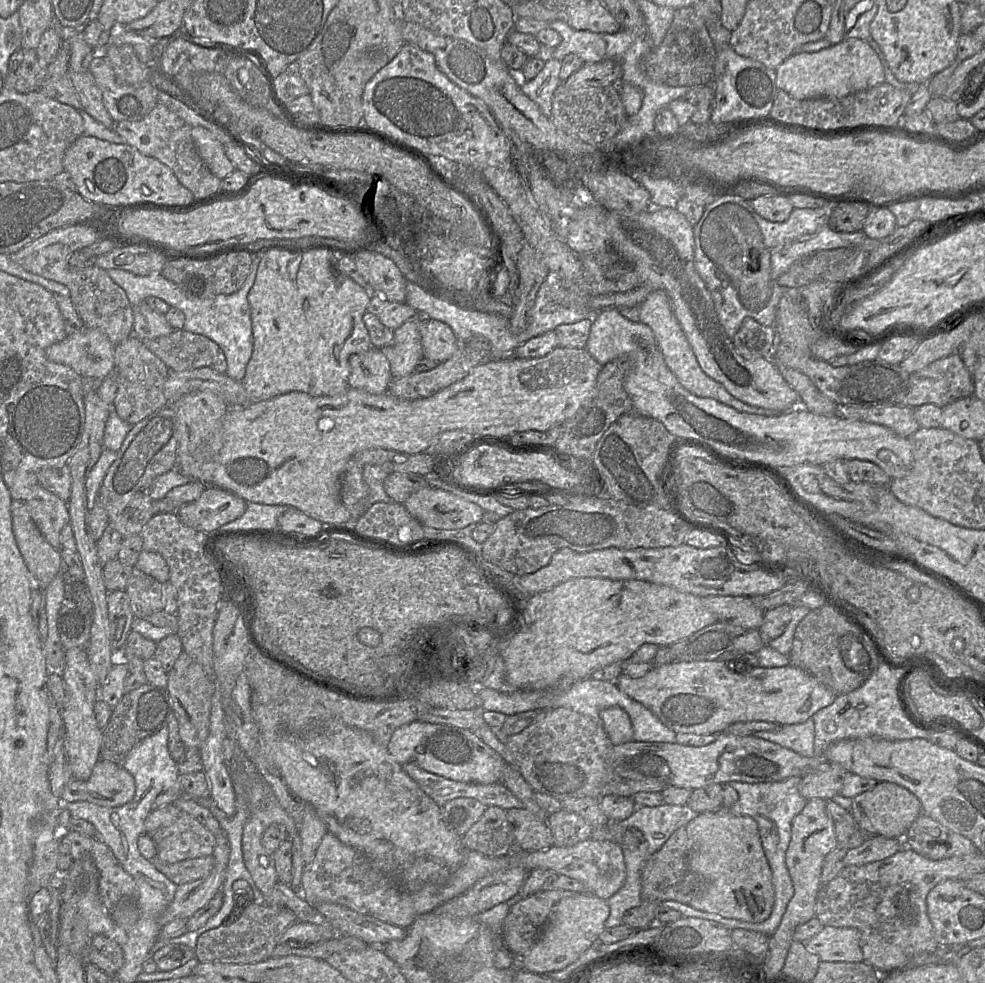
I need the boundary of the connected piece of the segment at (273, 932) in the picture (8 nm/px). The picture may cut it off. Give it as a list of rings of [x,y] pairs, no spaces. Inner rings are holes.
[[[250,904],[242,914],[227,920],[221,926],[201,934],[197,940],[195,956],[199,962],[222,964],[250,964],[271,957],[283,933],[296,922],[295,913],[284,906]]]

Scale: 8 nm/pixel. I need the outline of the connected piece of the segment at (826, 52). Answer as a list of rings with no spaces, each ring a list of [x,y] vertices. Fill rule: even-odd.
[[[843,39],[814,52],[794,53],[775,69],[775,85],[797,100],[843,98],[885,82],[884,68],[868,41]]]

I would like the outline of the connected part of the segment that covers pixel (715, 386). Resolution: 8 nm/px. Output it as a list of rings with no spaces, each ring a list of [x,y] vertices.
[[[653,290],[647,298],[639,305],[640,322],[648,325],[655,336],[657,345],[664,357],[665,363],[671,372],[676,376],[680,384],[690,393],[704,398],[711,398],[737,411],[761,415],[778,416],[780,411],[769,410],[761,407],[746,404],[732,396],[726,388],[709,377],[700,367],[698,360],[690,346],[682,327],[675,317],[668,294],[663,290]]]

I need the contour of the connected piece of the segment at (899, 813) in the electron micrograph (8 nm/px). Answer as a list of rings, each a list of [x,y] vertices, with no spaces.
[[[878,782],[873,789],[853,798],[851,813],[858,827],[867,836],[903,838],[912,823],[922,813],[922,805],[907,788],[892,782]]]

